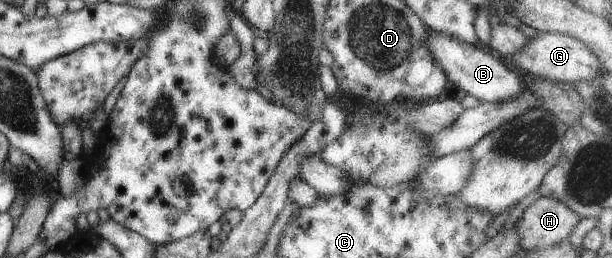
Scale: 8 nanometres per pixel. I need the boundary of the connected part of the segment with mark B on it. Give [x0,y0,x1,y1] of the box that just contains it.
[425,28,526,102]

